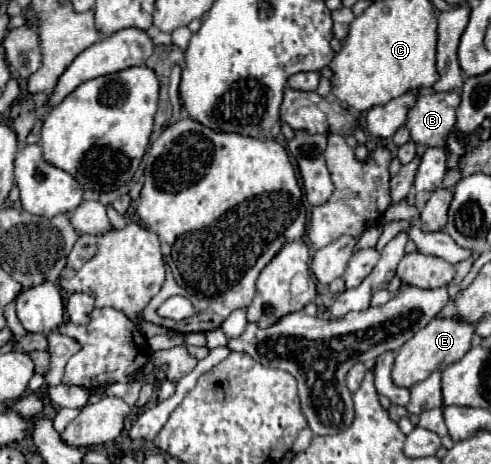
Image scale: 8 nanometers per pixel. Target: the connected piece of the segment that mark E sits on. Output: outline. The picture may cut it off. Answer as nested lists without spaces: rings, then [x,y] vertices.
[[[433,318],[423,330],[419,330],[411,340],[407,340],[401,350],[395,356],[393,362],[393,370],[391,370],[391,378],[395,386],[401,388],[411,388],[419,382],[423,382],[425,378],[429,378],[435,370],[445,370],[449,364],[461,360],[461,356],[465,356],[465,352],[471,348],[471,340],[473,340],[473,328],[471,324],[465,324],[461,320],[455,318]]]

